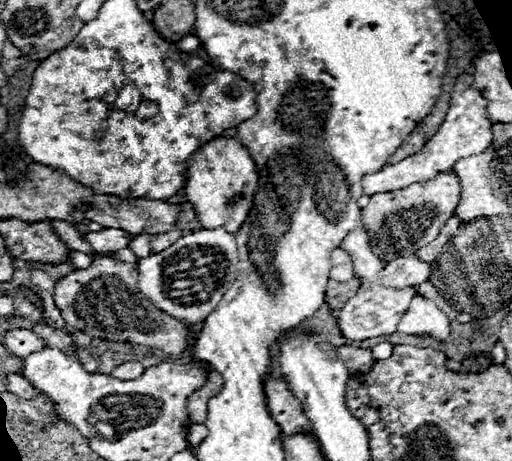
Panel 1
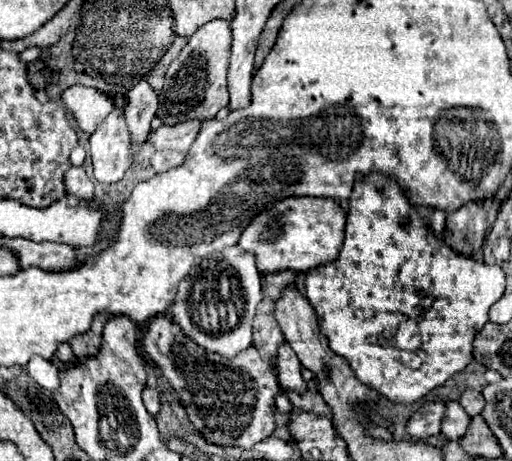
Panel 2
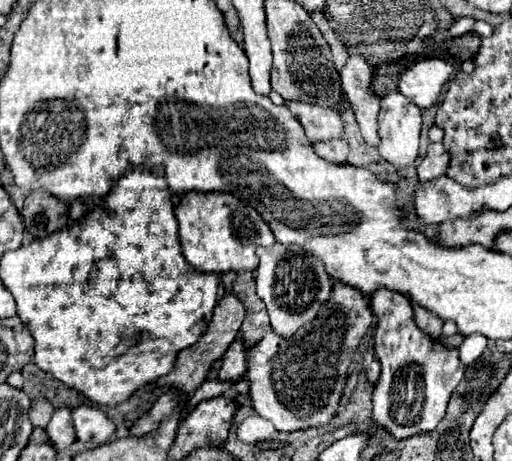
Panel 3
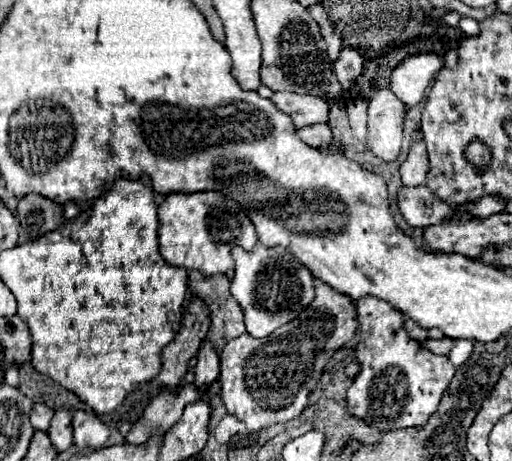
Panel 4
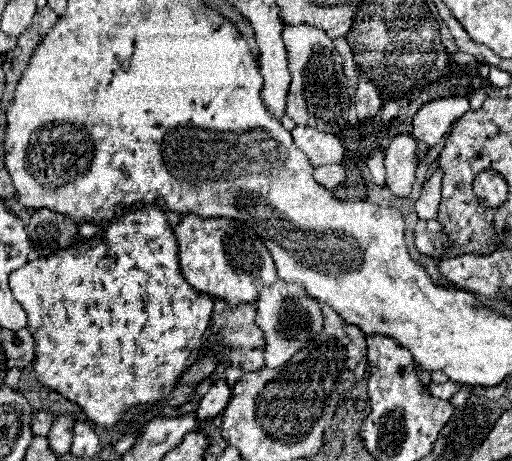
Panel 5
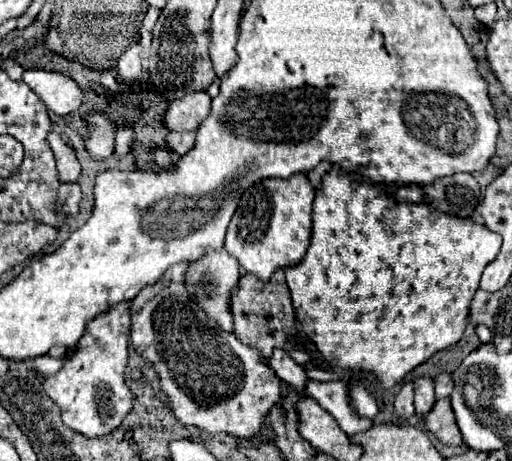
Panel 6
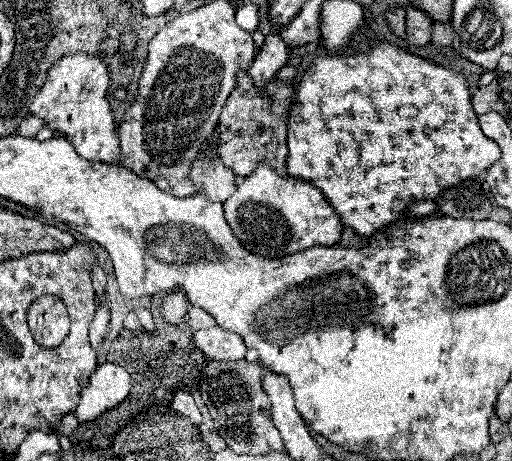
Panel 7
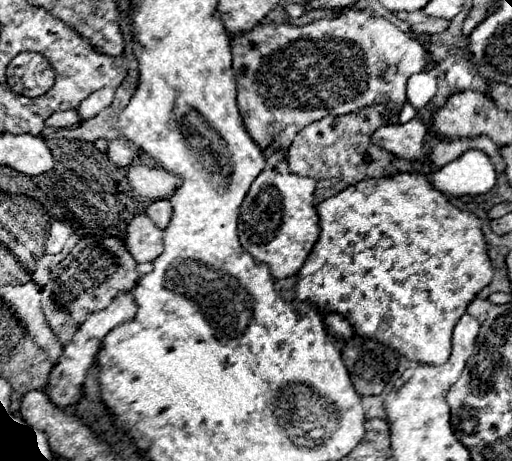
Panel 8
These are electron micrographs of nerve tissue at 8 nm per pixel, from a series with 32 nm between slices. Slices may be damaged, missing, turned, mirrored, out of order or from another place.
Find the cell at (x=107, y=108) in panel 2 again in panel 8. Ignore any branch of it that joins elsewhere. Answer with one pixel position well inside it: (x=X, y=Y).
(x=29, y=154)

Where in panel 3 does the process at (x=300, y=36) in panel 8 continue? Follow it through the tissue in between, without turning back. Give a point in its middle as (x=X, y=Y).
(x=294, y=384)

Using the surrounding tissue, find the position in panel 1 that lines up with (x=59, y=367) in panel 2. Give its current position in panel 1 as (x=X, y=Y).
(x=186, y=445)

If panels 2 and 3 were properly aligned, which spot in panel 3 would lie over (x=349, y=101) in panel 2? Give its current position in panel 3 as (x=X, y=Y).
(x=161, y=92)

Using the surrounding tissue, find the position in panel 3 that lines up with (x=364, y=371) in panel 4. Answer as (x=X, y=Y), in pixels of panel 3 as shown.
(x=385, y=370)

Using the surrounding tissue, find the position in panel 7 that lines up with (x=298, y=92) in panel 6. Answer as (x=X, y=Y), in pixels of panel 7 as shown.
(x=342, y=322)

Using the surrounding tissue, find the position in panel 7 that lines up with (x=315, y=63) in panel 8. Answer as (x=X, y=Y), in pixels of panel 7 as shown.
(x=172, y=99)

